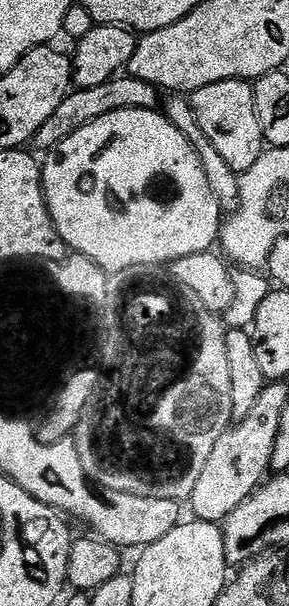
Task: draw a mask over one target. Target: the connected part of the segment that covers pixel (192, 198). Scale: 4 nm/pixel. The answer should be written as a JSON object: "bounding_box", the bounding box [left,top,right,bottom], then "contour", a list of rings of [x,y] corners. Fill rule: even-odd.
{"bounding_box":[41,109,220,273],"contour":[[[117,109],[117,113],[105,113],[105,117],[97,117],[97,121],[89,121],[65,137],[42,160],[41,170],[47,208],[57,233],[74,254],[89,257],[108,273],[131,266],[170,265],[181,257],[212,250],[220,238],[219,202],[209,189],[201,157],[189,145],[189,137],[169,122],[162,110]]]}

